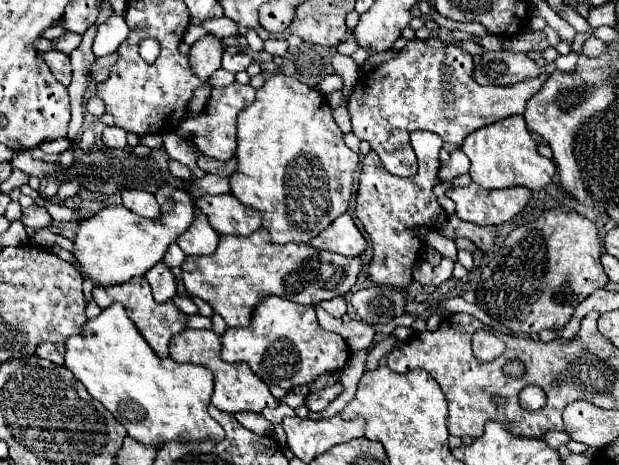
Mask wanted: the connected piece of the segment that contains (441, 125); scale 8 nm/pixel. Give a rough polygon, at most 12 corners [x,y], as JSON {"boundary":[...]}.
{"boundary":[[409,41],[363,73],[351,129],[397,177],[417,173],[409,133],[445,143],[511,115],[547,73],[473,81],[459,47]]}

